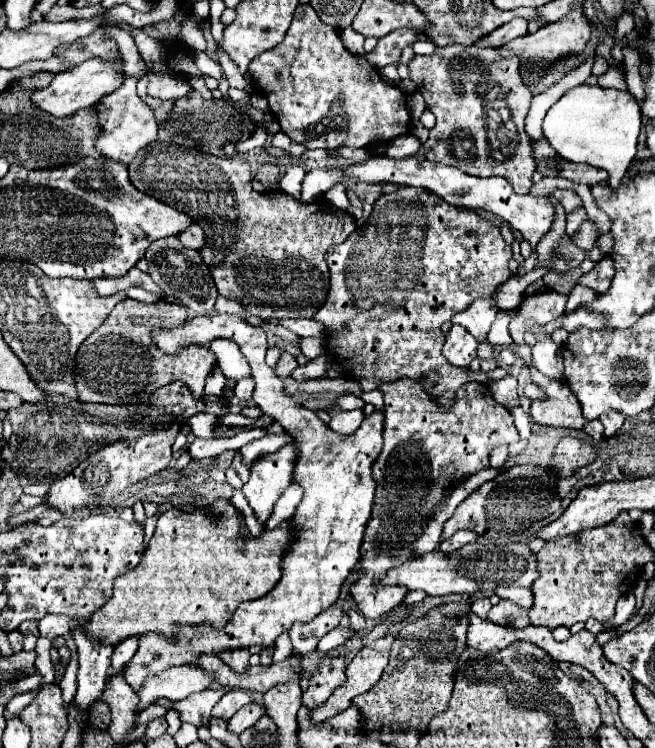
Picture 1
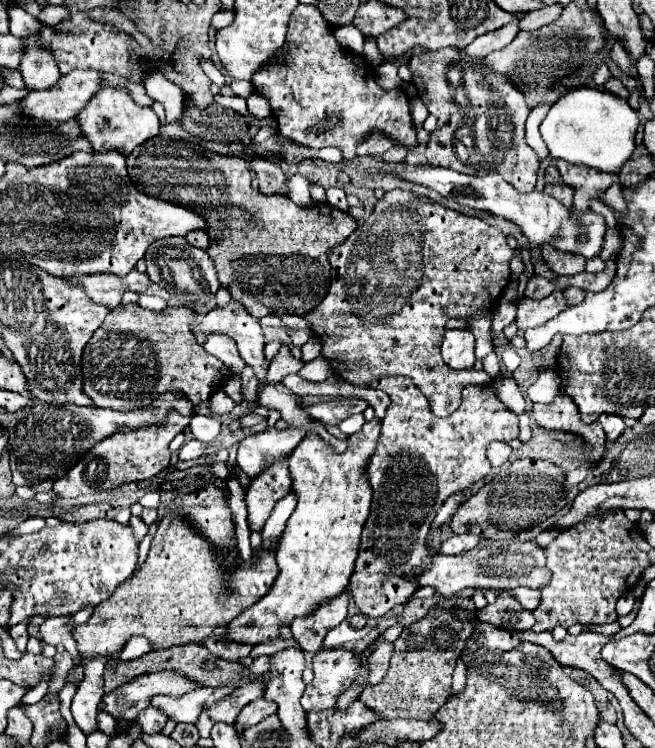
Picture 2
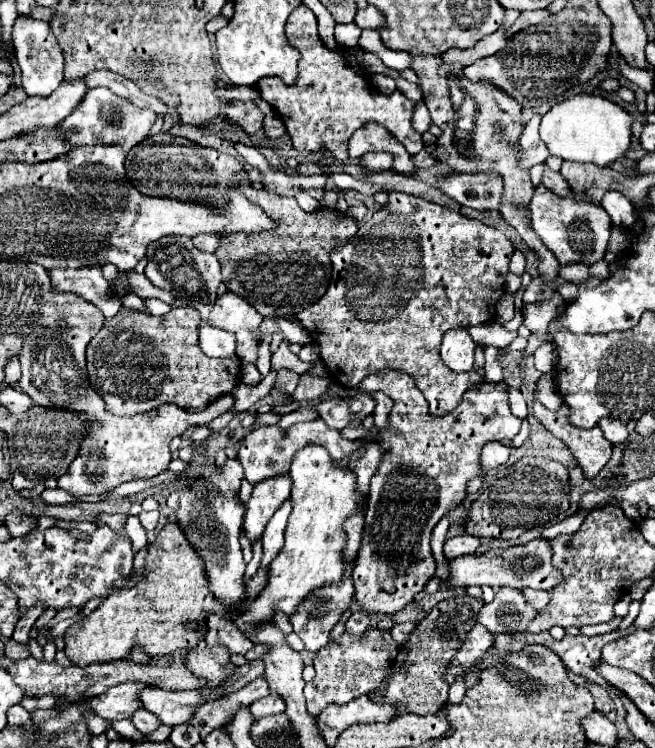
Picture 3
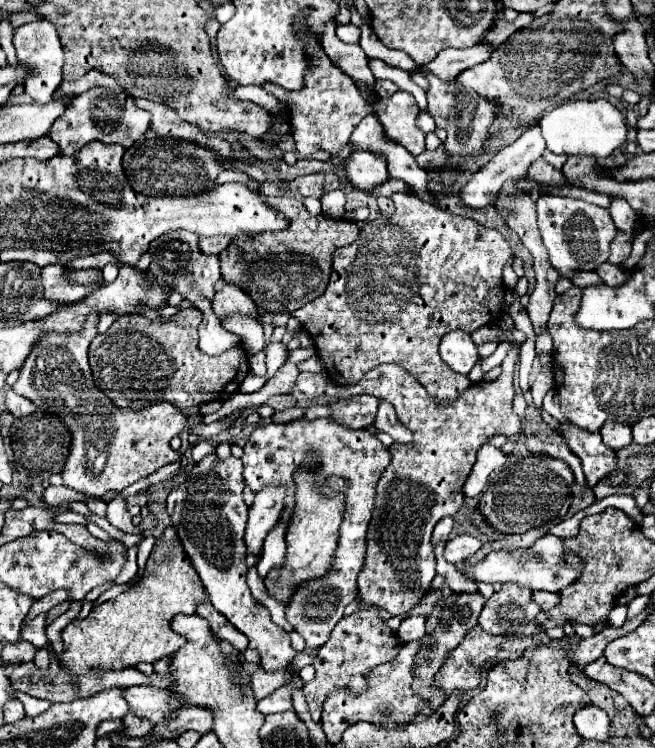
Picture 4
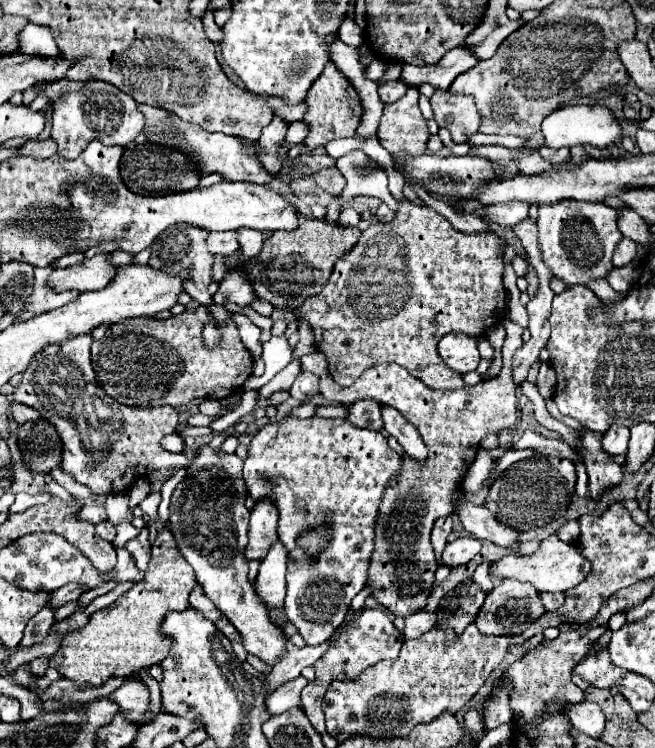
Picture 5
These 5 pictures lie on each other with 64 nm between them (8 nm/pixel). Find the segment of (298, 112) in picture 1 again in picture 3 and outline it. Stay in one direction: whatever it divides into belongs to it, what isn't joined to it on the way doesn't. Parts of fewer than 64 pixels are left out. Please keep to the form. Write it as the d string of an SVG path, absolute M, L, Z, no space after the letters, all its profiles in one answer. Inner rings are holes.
M298 6L286 24L286 36L290 46L300 52L298 78L296 84L284 84L276 80L276 76L266 76L256 84L262 98L270 102L270 106L278 112L286 126L286 134L290 134L294 148L306 152L332 150L340 162L348 162L348 142L352 134L366 126L368 122L376 122L384 126L392 136L396 136L404 148L412 154L418 154L424 148L422 136L412 126L414 102L408 100L402 92L394 90L390 96L372 88L368 74L352 68L340 50L330 48L322 42L318 34L318 20L314 12L306 6Z

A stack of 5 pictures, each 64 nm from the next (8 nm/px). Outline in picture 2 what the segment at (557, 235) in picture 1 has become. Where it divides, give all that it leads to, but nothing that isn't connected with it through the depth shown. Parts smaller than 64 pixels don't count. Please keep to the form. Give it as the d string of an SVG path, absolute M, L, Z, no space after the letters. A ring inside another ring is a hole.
M542 244L542 256L552 270L558 270L560 276L574 276L582 272L586 264L582 256L572 256L572 252L556 252L552 244Z

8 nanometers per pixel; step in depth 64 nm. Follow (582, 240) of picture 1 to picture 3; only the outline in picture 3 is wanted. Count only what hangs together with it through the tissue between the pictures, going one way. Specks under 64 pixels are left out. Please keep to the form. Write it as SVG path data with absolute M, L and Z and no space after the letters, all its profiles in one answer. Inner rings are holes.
M496 172L446 174L436 178L436 188L462 206L476 210L500 212L504 196L504 180ZM534 194L528 204L528 212L530 212L530 228L556 254L560 264L570 262L592 264L604 258L612 220L602 206L598 204L586 206L586 202L576 202L572 198L558 198L554 194Z

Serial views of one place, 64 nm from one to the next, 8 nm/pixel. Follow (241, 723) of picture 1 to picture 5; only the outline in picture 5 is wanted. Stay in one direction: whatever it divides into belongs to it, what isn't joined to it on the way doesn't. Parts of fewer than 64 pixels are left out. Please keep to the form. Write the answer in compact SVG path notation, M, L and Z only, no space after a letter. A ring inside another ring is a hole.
M298 676L296 680L286 682L284 686L280 686L278 690L274 690L268 698L266 698L266 708L270 714L280 714L286 712L288 708L296 708L300 704L300 692L302 688L308 684L306 678Z

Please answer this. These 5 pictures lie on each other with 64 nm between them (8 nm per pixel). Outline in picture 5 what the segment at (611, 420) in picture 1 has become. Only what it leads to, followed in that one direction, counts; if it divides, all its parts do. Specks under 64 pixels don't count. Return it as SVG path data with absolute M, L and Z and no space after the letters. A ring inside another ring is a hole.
M612 424L612 428L602 434L602 446L612 456L624 456L628 452L628 436L630 430L626 426Z

